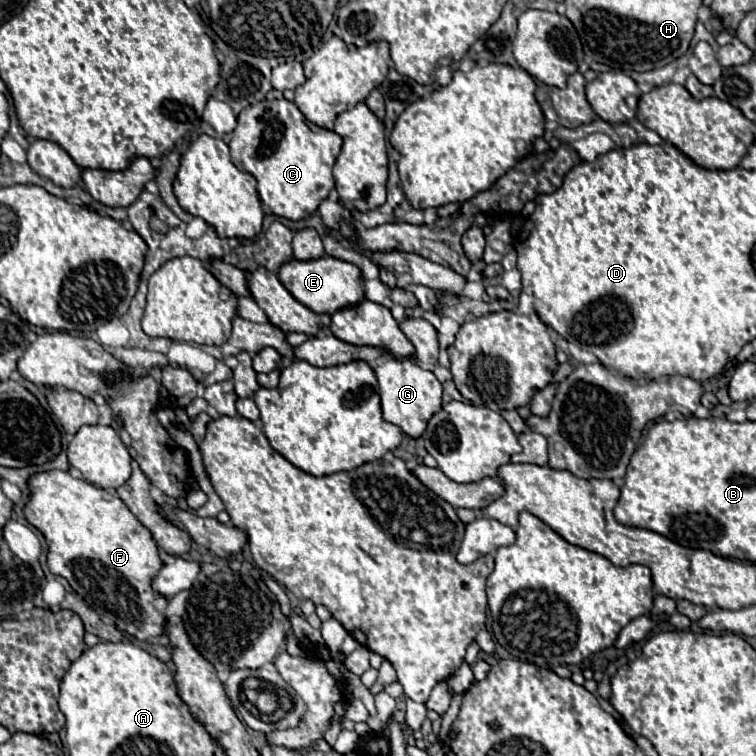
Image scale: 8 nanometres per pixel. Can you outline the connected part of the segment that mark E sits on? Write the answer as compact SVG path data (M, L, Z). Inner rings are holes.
M321 256L317 260L289 260L279 268L281 284L293 294L295 300L305 304L317 314L333 314L339 308L353 306L365 298L361 290L361 270L355 264L333 256Z

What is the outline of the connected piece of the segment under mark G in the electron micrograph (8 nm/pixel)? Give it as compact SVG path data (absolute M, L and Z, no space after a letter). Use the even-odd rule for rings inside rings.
M387 358L375 368L379 380L379 394L383 406L383 418L397 424L405 434L419 438L427 426L427 420L441 410L441 382L433 372L423 370L409 358Z

